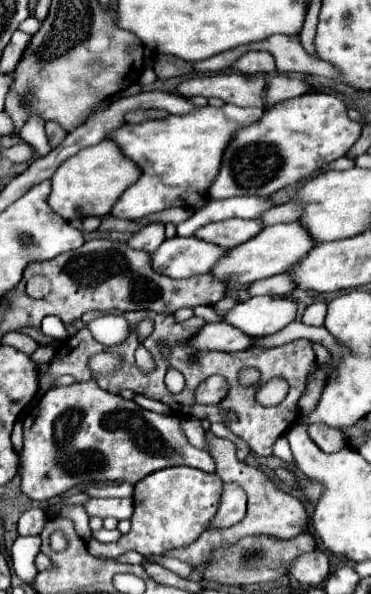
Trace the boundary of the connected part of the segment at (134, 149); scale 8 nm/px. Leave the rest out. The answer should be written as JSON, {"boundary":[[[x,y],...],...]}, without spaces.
{"boundary":[[[222,105],[222,107],[198,107],[196,111],[190,111],[188,115],[168,115],[166,119],[158,121],[146,121],[140,125],[124,123],[120,129],[112,131],[108,139],[116,141],[122,149],[122,153],[132,159],[140,169],[142,177],[124,191],[120,201],[114,205],[112,215],[120,219],[142,219],[150,213],[158,213],[170,207],[188,207],[188,209],[202,209],[208,203],[208,187],[212,185],[212,179],[216,177],[216,171],[220,169],[220,155],[224,155],[224,147],[228,145],[228,139],[240,131],[240,127],[246,127],[248,123],[254,123],[262,117],[264,109],[260,107],[236,107],[236,105]]]}

